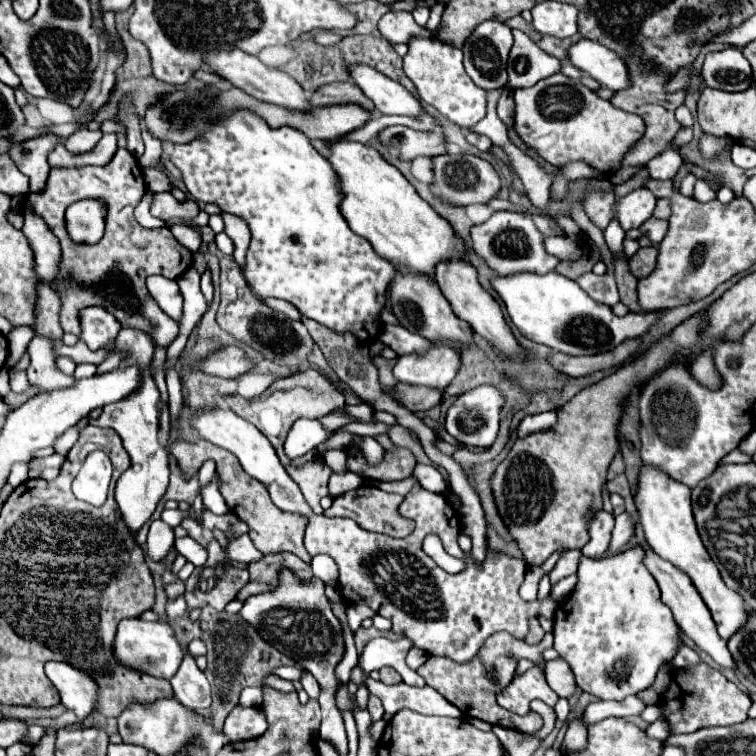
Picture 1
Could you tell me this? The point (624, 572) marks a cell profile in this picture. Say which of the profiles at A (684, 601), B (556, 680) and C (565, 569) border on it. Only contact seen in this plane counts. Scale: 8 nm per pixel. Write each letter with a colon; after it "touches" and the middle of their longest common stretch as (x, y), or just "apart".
A: touches (659, 589)
B: touches (570, 671)
C: touches (578, 564)

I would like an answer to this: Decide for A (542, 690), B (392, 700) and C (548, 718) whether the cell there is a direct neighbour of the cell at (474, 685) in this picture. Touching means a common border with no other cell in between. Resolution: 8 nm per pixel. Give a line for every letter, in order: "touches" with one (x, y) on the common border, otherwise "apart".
A: touches (505, 707)
B: touches (446, 699)
C: touches (541, 719)

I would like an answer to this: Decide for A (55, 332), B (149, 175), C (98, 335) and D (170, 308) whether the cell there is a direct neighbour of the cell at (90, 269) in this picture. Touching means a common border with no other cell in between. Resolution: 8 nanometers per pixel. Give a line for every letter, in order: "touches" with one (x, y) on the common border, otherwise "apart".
A: touches (61, 305)
B: touches (143, 179)
C: touches (100, 307)
D: touches (154, 298)

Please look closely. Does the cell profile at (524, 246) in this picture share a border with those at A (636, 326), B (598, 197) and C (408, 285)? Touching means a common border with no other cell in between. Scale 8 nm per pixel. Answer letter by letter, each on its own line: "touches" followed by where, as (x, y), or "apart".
A: touches (526, 271)
B: apart
C: apart

